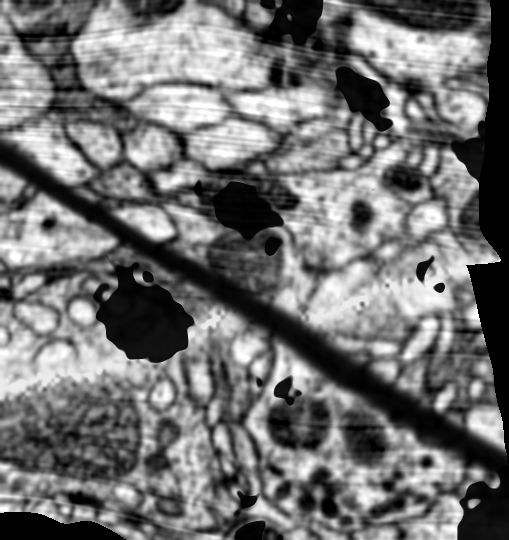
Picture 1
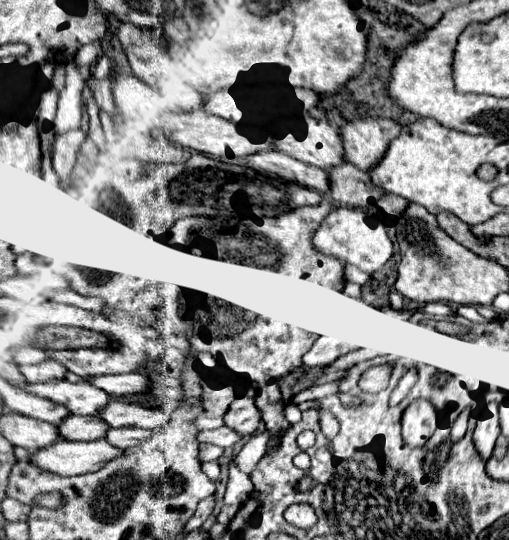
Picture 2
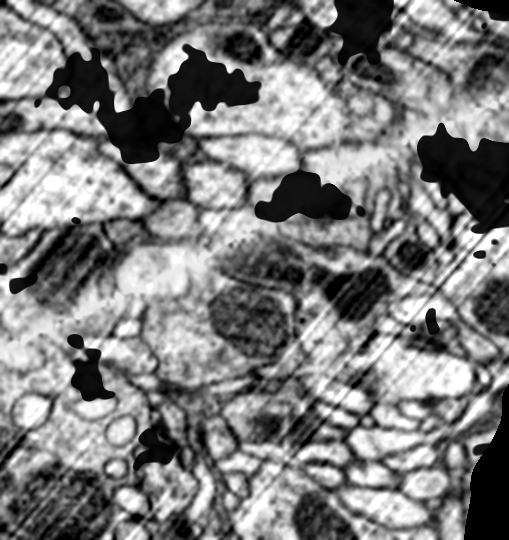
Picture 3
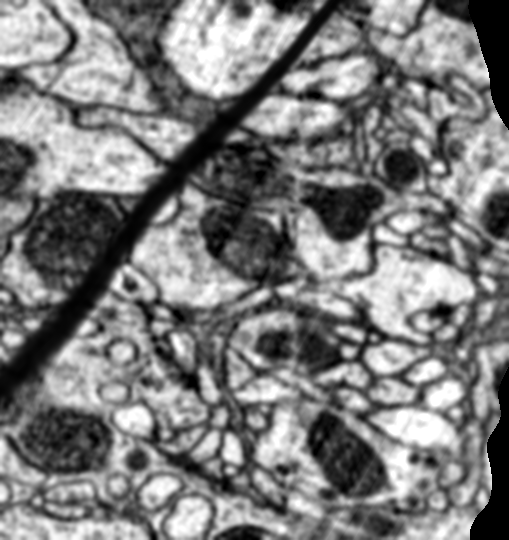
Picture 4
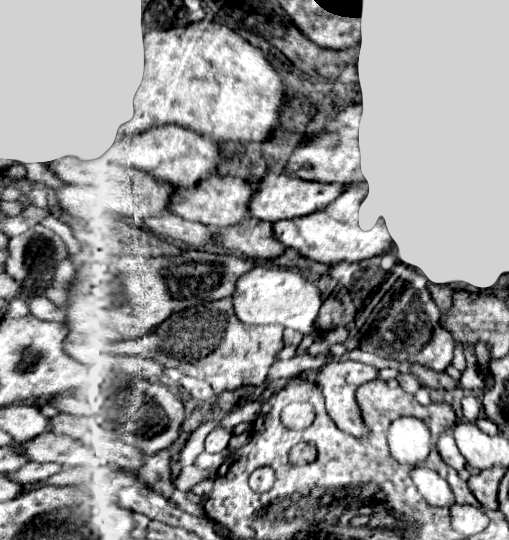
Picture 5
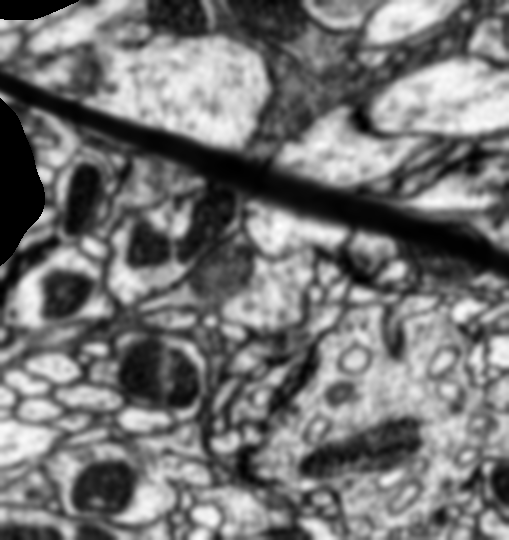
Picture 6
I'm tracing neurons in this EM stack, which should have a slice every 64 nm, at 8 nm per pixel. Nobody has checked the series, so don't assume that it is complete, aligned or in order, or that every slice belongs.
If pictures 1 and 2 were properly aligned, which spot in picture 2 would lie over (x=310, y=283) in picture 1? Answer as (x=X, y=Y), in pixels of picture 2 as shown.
(x=148, y=316)

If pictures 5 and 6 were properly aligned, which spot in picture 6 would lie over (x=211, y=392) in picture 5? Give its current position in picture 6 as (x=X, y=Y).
(x=248, y=339)

